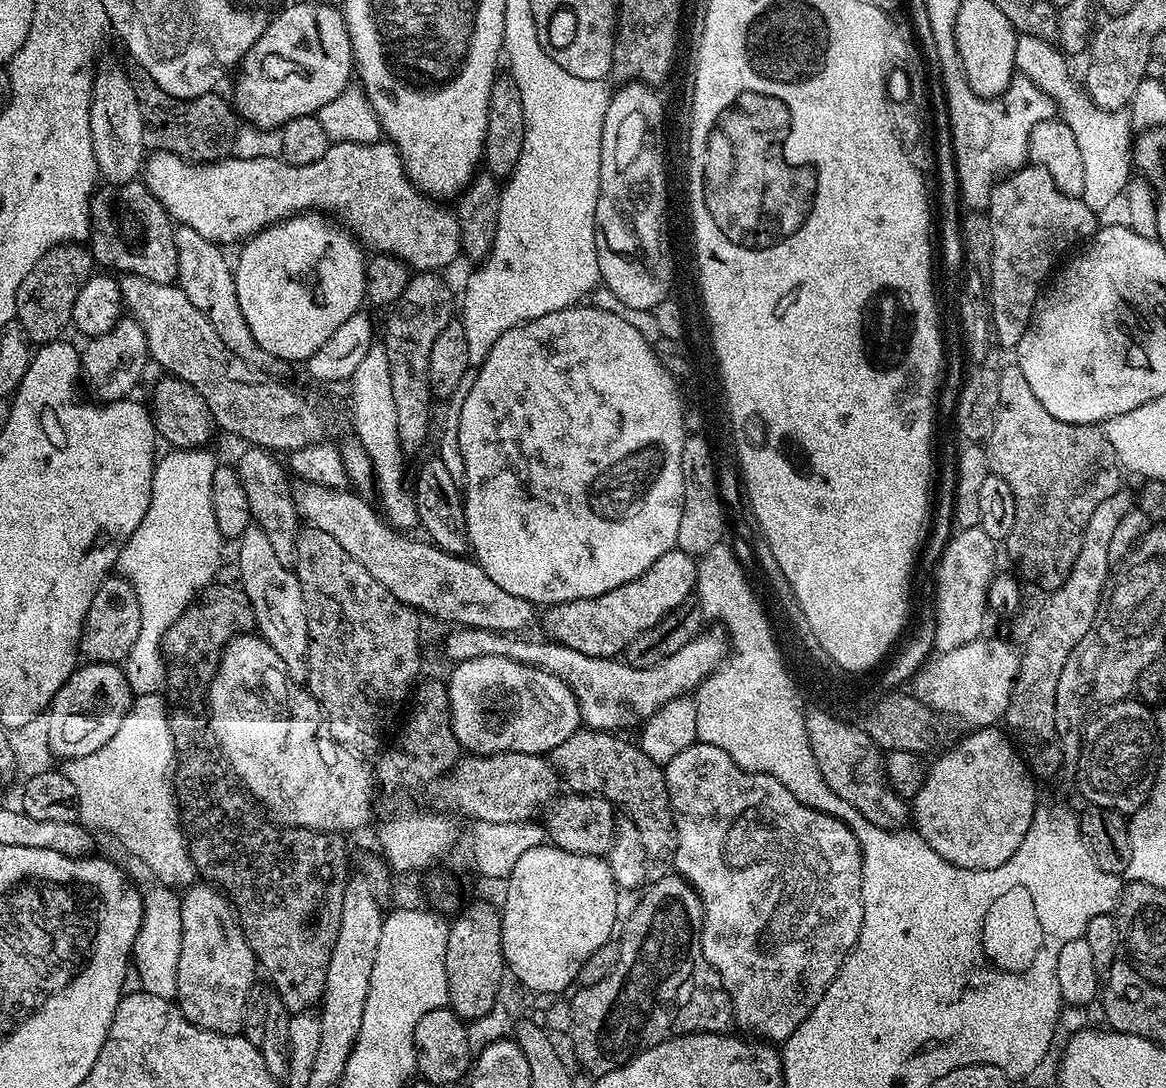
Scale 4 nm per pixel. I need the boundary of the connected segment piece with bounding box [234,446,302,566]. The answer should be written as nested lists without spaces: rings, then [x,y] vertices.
[[[259,446],[245,447],[245,452],[234,461],[238,478],[242,478],[242,486],[246,489],[246,499],[250,502],[250,514],[253,521],[264,531],[278,562],[289,566],[295,565],[298,558],[296,537],[302,528],[302,517],[296,511],[296,503],[292,497],[293,481],[288,480],[290,472],[280,465],[281,457],[277,453]]]

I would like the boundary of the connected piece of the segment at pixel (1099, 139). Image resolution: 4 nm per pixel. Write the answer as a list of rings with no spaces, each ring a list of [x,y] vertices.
[[[1017,35],[1016,67],[1019,75],[1030,78],[1038,90],[1045,92],[1055,102],[1059,119],[1070,126],[1082,154],[1082,199],[1092,212],[1100,214],[1103,208],[1110,207],[1119,196],[1121,199],[1125,195],[1130,183],[1130,175],[1134,170],[1131,160],[1134,125],[1127,111],[1107,112],[1092,103],[1077,77],[1075,80],[1068,73],[1067,62],[1065,53],[1055,43],[1033,36]]]

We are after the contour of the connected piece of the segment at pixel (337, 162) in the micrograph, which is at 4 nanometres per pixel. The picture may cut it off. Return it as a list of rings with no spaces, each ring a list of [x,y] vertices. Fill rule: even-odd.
[[[384,138],[377,140],[375,144],[359,144],[358,142],[348,141],[329,143],[326,154],[322,154],[322,158],[318,162],[310,162],[306,166],[287,164],[283,158],[250,158],[249,160],[225,158],[223,160],[214,160],[207,164],[197,164],[190,160],[183,160],[180,156],[175,156],[169,152],[153,151],[145,159],[142,169],[142,182],[150,190],[150,194],[154,194],[154,198],[158,198],[158,202],[167,210],[169,216],[172,217],[177,225],[189,228],[190,230],[198,230],[198,234],[202,234],[202,238],[206,238],[210,242],[221,246],[236,243],[236,245],[239,245],[241,242],[247,241],[249,238],[255,236],[260,229],[268,227],[269,224],[276,224],[278,221],[286,220],[290,216],[298,216],[301,212],[314,211],[335,214],[337,217],[344,216],[340,217],[342,218],[344,227],[351,231],[352,235],[360,241],[365,249],[371,250],[376,254],[396,256],[399,260],[404,261],[409,269],[415,270],[416,272],[440,272],[444,270],[447,264],[454,263],[456,255],[461,255],[462,252],[460,246],[460,219],[456,217],[455,211],[451,207],[443,208],[440,205],[443,203],[439,199],[419,192],[412,184],[412,179],[406,174],[404,163],[398,154],[398,150]]]

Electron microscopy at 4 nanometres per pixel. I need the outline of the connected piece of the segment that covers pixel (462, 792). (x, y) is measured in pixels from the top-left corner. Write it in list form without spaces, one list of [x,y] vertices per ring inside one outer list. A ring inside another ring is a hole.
[[[499,752],[489,756],[465,755],[456,761],[455,767],[450,772],[452,778],[452,800],[460,807],[464,816],[469,816],[469,821],[475,822],[522,822],[531,821],[536,811],[552,803],[558,795],[558,777],[552,768],[551,759],[534,754],[521,752]]]

